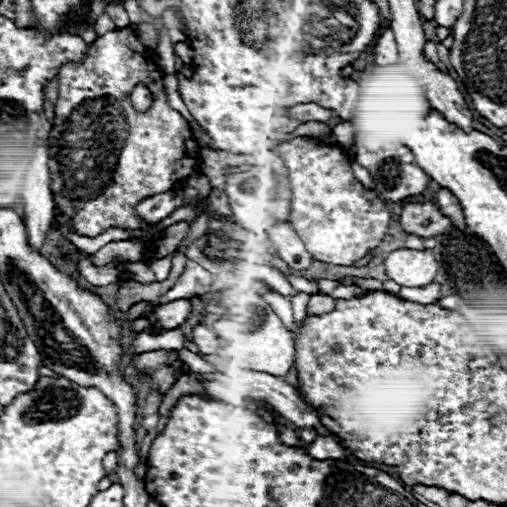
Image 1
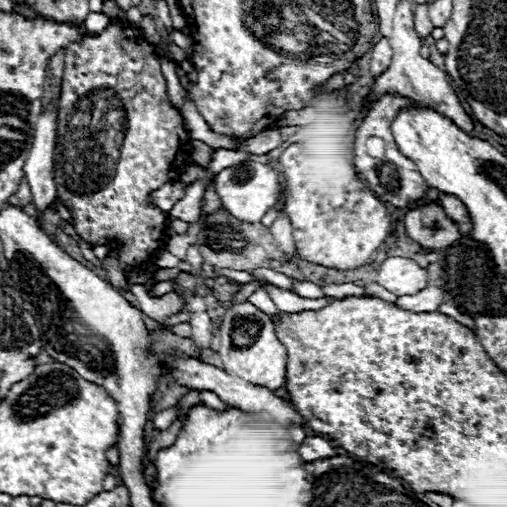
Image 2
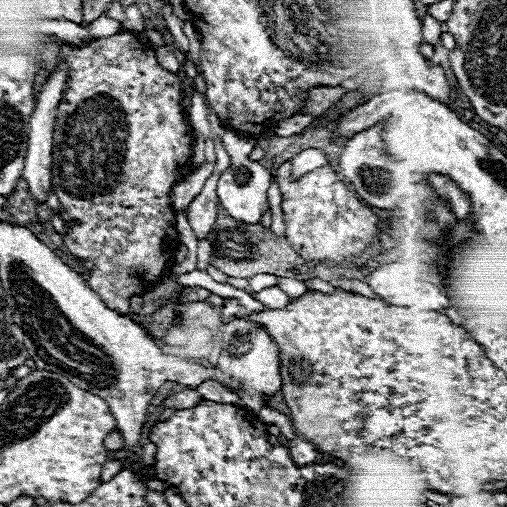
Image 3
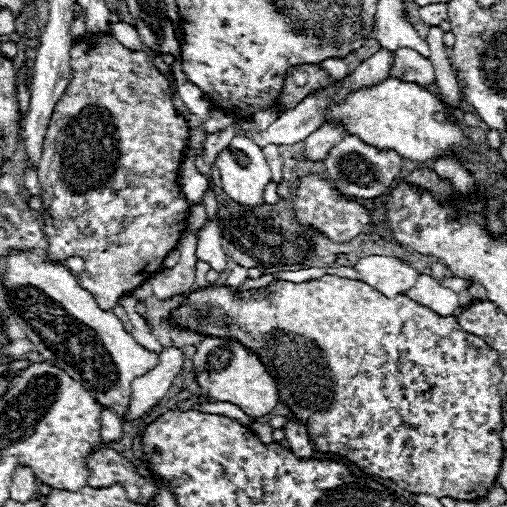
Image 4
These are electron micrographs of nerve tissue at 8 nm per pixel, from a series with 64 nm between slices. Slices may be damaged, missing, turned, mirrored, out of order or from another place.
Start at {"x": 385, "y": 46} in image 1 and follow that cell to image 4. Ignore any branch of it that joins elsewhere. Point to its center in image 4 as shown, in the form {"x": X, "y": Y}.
{"x": 408, "y": 66}

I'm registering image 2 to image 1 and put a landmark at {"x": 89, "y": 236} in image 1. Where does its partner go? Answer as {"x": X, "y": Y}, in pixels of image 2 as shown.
{"x": 92, "y": 227}

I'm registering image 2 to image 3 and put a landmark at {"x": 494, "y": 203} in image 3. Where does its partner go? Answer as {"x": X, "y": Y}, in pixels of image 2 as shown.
{"x": 503, "y": 212}

